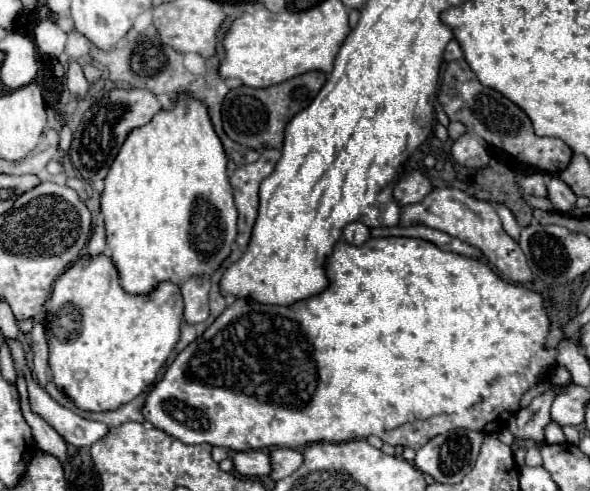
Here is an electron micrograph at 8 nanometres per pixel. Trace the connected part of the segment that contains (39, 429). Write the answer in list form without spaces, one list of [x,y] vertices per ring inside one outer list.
[[[17,373],[17,389],[19,389],[21,411],[23,411],[23,417],[25,417],[25,421],[29,423],[29,427],[33,431],[33,439],[35,439],[37,449],[41,449],[45,453],[51,453],[61,463],[65,463],[65,459],[67,459],[65,441],[61,439],[61,435],[41,415],[37,415],[37,413],[31,411],[29,395],[27,395],[27,381],[25,381],[25,377],[21,377],[21,373]]]

